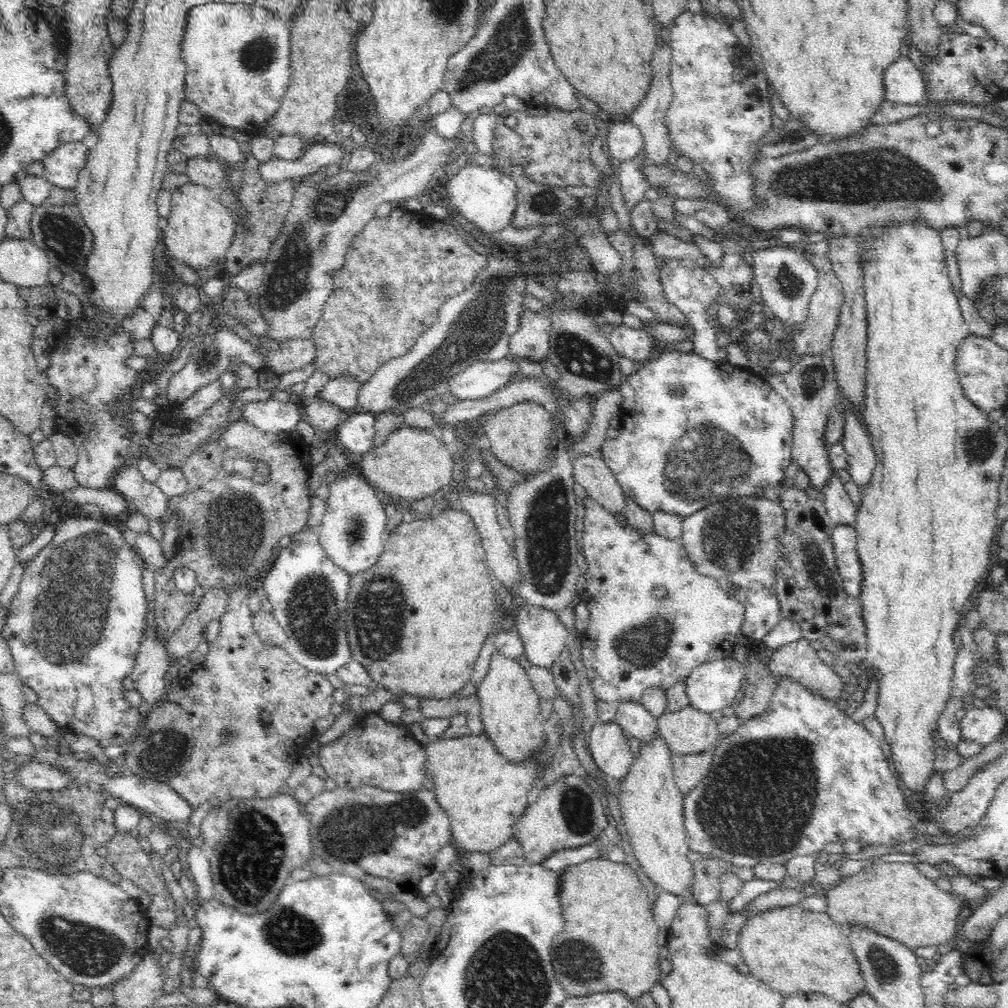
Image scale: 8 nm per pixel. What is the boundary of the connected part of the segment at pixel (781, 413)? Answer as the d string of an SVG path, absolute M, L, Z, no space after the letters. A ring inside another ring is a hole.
M676 350L661 353L657 359L646 361L637 367L636 372L624 378L623 384L618 389L623 396L622 420L624 426L620 429L615 439L606 439L601 446L601 456L605 463L615 474L625 496L629 496L644 510L655 513L658 511L669 512L682 518L710 506L714 502L722 502L728 498L744 498L744 496L762 497L766 488L776 488L783 482L786 468L792 456L794 419L790 405L776 393L770 384L753 369L731 365L730 363L718 364L706 360L704 357L691 351L690 353Z

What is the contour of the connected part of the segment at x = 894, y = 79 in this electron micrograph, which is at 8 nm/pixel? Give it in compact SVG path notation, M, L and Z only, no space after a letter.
M900 57L896 64L884 72L884 98L890 102L908 106L926 100L926 85L920 69L909 57Z

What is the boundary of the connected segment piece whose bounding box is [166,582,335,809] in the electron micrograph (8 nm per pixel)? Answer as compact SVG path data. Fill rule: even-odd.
M250 582L237 586L236 589L229 591L230 600L228 609L219 619L219 636L216 636L216 639L212 640L211 644L208 644L210 653L208 654L207 660L204 660L203 664L195 666L193 674L190 677L192 681L190 691L184 693L184 697L181 699L180 705L184 709L184 712L186 712L193 729L192 737L194 738L194 744L188 760L185 760L182 768L180 768L180 774L174 776L174 779L166 782L166 784L170 785L176 793L180 794L180 797L186 799L194 809L204 804L204 802L208 802L213 797L219 798L220 800L231 798L251 799L252 797L266 799L278 794L278 790L286 784L287 778L292 774L296 758L303 754L303 750L307 747L307 741L316 734L316 720L329 716L330 708L335 703L334 697L332 697L334 688L330 685L328 679L326 679L326 675L308 671L300 664L297 664L283 647L272 647L272 644L262 642L256 635L256 632L253 630L254 614L249 608L250 592L252 591L254 590Z

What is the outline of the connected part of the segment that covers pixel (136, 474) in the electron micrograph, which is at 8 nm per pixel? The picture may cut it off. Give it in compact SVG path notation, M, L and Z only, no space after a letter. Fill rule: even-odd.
M130 466L124 467L119 472L116 472L116 476L112 476L112 490L119 492L122 497L126 497L127 508L130 511L138 511L146 518L152 520L158 520L160 524L164 522L164 514L166 514L166 508L168 508L169 496L160 489L155 483L148 482L143 478L143 474L137 467Z

